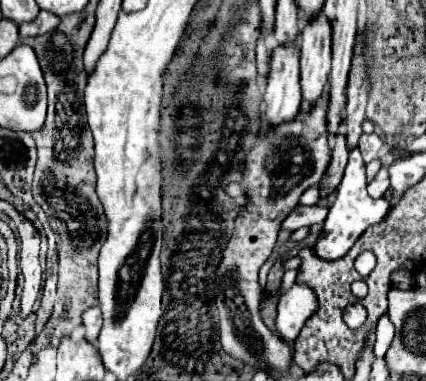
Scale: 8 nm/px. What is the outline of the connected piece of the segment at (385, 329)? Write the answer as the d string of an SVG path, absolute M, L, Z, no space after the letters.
M382 317L376 327L376 345L374 345L376 357L384 357L392 339L394 339L394 325L392 325L390 317Z

